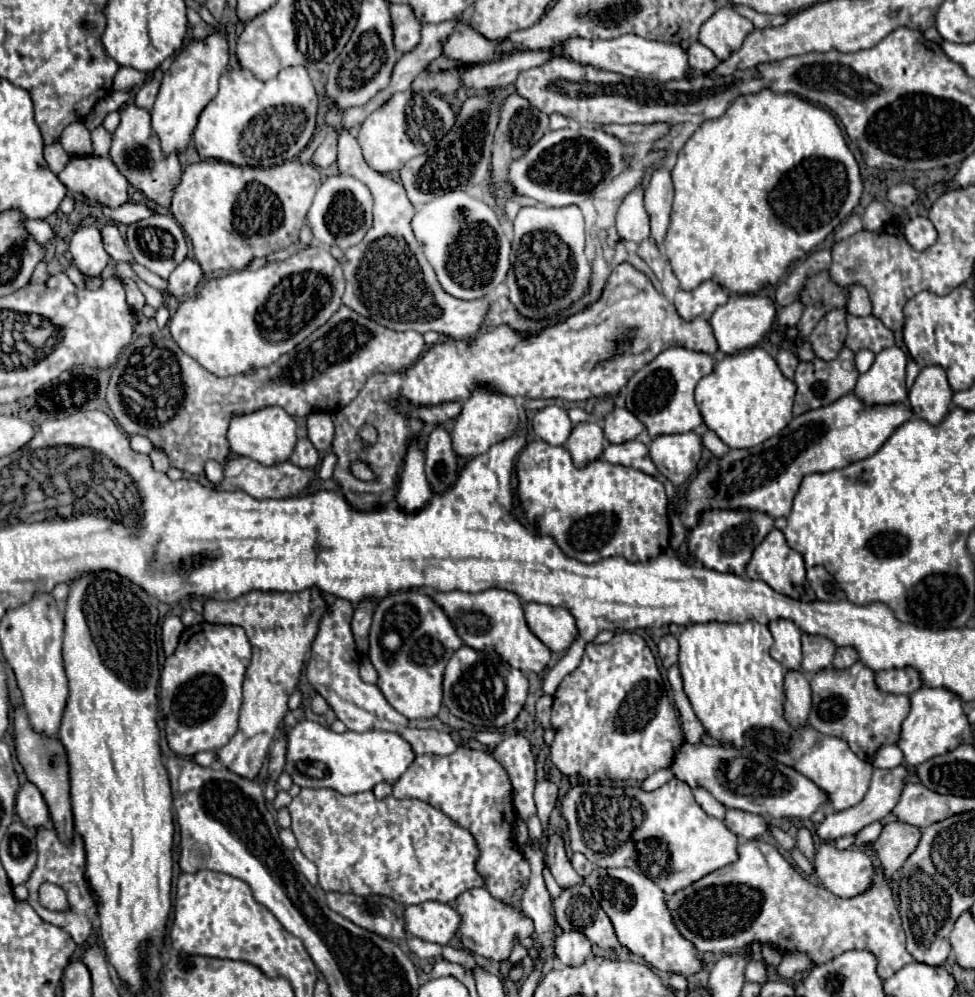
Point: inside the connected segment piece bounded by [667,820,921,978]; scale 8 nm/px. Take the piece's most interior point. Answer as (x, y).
(761, 898)

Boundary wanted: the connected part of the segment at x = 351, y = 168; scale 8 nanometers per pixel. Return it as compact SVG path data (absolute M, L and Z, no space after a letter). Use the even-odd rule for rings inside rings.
M347 130L339 132L337 166L341 174L357 178L373 194L373 226L357 246L343 252L343 304L357 314L397 332L415 330L425 334L427 330L435 330L437 334L447 334L453 340L471 340L481 330L491 302L487 298L467 302L443 292L431 264L423 256L421 244L415 240L411 230L415 208L407 200L403 184L369 168L357 140Z

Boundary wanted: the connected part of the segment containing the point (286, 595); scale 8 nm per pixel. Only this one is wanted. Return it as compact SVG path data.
M305 588L301 592L257 592L257 590L253 590L235 600L227 600L227 602L207 600L205 602L205 610L203 610L205 622L241 626L241 628L245 628L245 632L253 644L253 658L251 658L251 664L247 668L245 682L243 682L245 698L243 698L241 716L239 716L239 730L235 732L235 736L231 738L229 744L225 744L221 750L217 750L217 760L231 772L245 776L249 780L259 776L259 770L265 762L269 746L275 740L277 728L279 728L281 720L285 718L285 714L289 712L287 700L297 688L299 674L301 674L301 668L305 662L305 654L309 652L309 648L315 640L315 634L319 630L319 620L325 612L327 612L327 602L323 600L319 588Z

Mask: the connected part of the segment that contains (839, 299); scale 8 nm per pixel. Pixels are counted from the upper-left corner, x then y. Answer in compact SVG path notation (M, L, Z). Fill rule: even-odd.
M819 272L807 280L801 302L805 304L805 310L797 328L801 336L807 338L825 312L829 312L831 308L843 308L847 304L847 292L835 286L827 272Z

